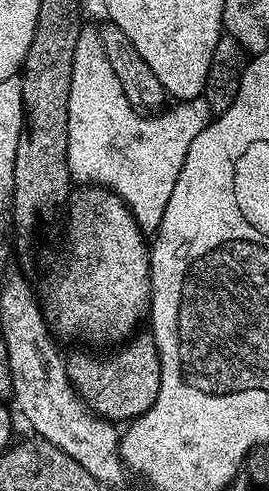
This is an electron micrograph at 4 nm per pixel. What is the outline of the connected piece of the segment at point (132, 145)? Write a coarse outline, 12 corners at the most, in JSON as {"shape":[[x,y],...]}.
{"shape":[[99,30],[73,60],[72,179],[114,192],[154,235],[200,96],[144,116]]}

